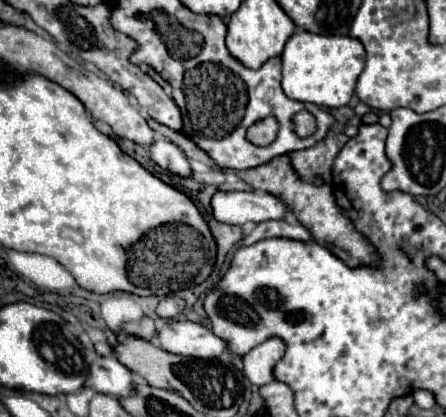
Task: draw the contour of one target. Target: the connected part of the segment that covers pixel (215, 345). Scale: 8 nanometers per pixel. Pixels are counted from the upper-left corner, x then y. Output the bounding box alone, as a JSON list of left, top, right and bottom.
[159,320,227,360]

